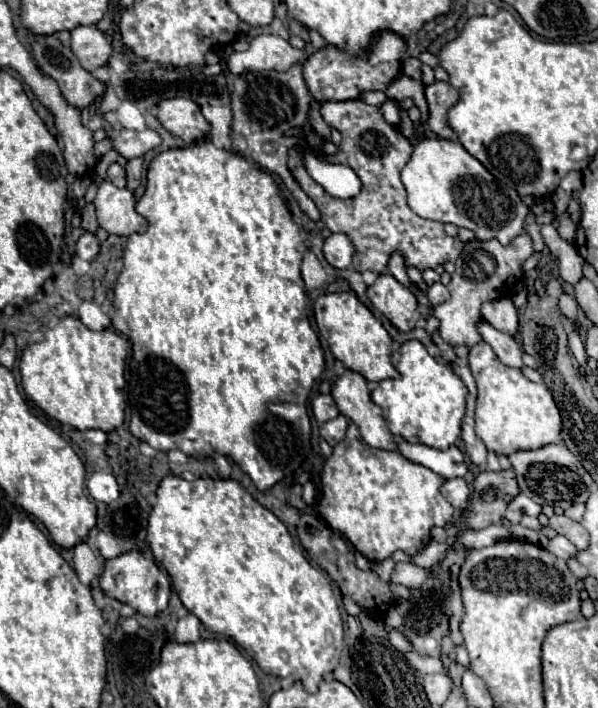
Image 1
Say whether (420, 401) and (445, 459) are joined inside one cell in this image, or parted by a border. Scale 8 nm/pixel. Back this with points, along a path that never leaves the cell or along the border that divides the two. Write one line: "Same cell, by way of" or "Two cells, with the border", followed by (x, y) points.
Two cells, with the border (395, 437), (404, 438), (404, 440), (414, 444), (425, 444), (438, 450), (447, 450), (450, 446), (459, 444)

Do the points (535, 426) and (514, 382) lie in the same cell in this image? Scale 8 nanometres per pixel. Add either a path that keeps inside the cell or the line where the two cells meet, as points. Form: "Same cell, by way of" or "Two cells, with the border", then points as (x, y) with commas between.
Same cell, by way of (520, 404)

